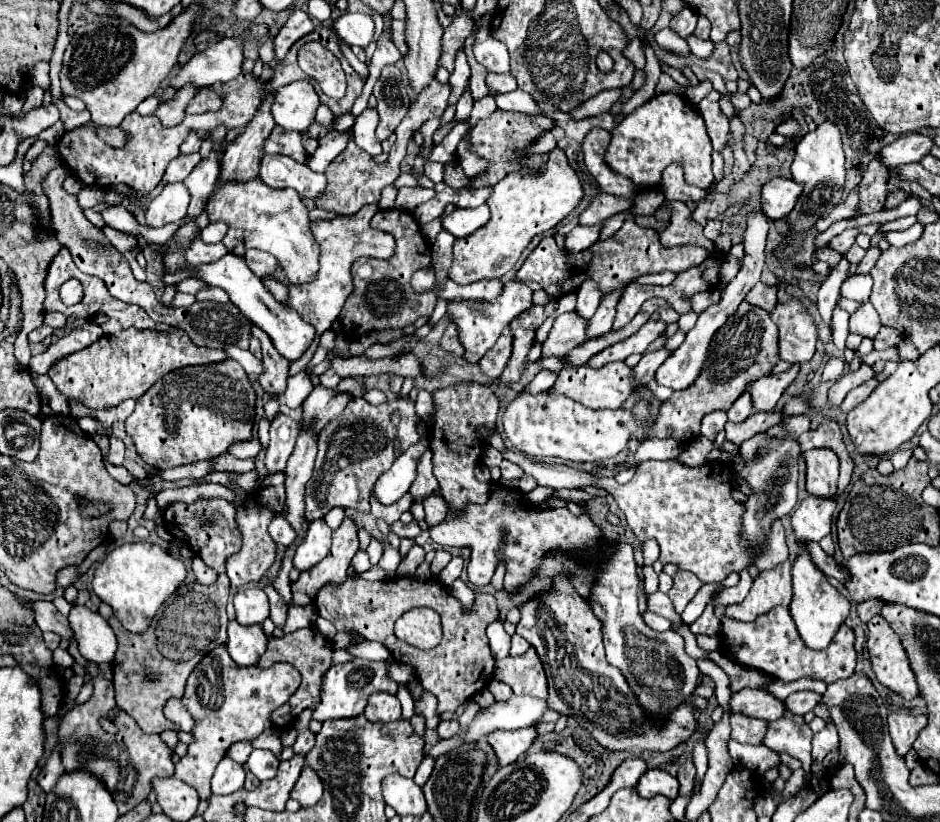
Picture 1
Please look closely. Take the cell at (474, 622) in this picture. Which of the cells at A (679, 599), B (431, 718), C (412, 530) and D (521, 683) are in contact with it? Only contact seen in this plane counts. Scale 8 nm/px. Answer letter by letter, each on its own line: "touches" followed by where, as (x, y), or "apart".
A: apart
B: touches (435, 697)
C: apart
D: touches (494, 669)

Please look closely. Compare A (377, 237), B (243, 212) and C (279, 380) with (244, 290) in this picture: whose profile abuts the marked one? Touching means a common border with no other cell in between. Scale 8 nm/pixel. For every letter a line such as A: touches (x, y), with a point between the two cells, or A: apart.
A: touches (302, 318)
B: touches (234, 254)
C: touches (272, 343)

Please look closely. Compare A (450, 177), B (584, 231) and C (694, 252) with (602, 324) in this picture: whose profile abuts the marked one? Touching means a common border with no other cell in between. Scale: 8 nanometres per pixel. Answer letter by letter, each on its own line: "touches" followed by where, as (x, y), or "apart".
A: apart
B: apart
C: touches (612, 292)

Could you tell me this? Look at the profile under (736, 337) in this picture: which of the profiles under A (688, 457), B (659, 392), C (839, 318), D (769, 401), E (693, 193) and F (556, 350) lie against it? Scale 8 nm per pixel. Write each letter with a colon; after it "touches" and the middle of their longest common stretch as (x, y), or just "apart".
A: touches (692, 439)
B: touches (668, 398)
C: apart
D: touches (757, 379)
E: apart
F: apart

